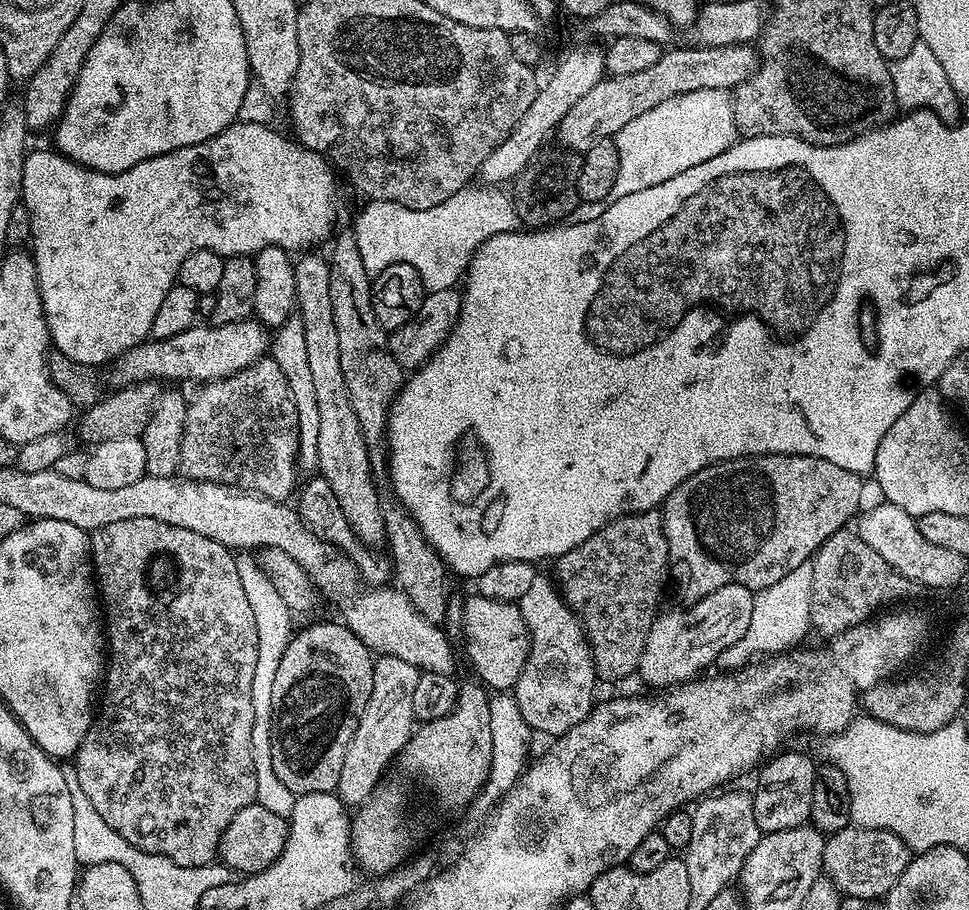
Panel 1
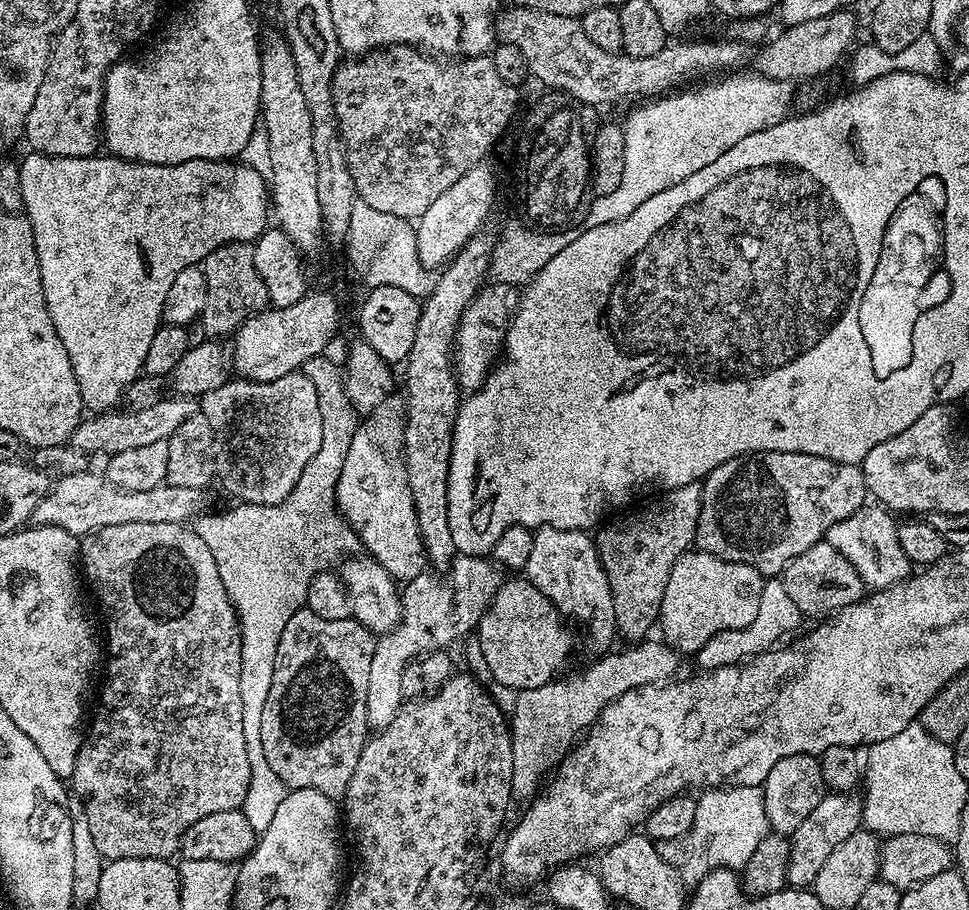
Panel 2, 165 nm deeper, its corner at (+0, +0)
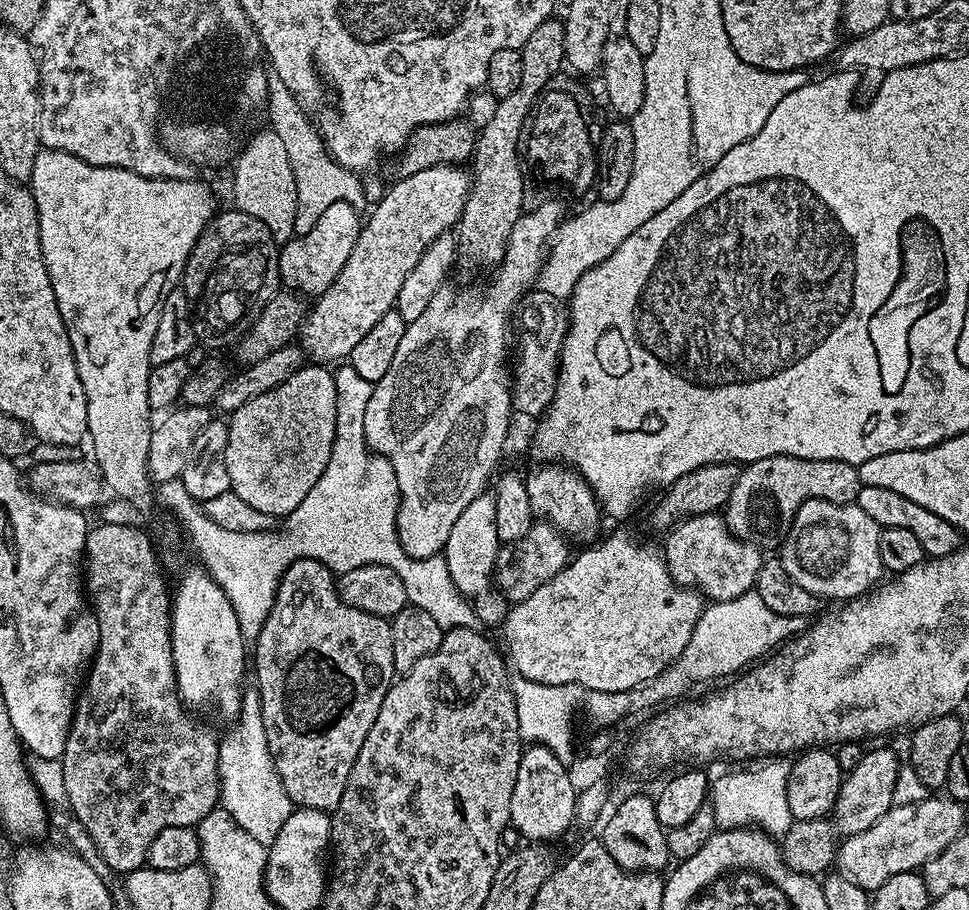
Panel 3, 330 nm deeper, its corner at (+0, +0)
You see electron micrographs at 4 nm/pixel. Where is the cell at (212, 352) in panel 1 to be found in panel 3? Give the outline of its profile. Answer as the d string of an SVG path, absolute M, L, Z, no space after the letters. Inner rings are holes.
M461 165L430 166L397 181L375 201L376 209L363 221L342 274L334 278L330 290L315 297L316 305L307 309L298 344L313 361L340 362L351 357L354 346L370 334L382 314L395 309L398 290L402 290L406 274L418 266L418 258L442 233L459 225L470 183L469 173Z

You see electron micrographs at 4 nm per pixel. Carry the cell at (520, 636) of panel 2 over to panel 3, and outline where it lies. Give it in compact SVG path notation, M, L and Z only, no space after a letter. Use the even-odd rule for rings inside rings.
M612 532L608 537L606 536L599 542L580 550L577 556L575 553L569 559L567 568L554 574L554 578L550 578L550 582L542 582L542 586L538 586L538 590L534 590L534 594L530 594L530 598L517 600L509 607L508 615L502 621L505 644L503 647L506 649L506 656L511 667L513 669L516 667L515 671L519 675L543 684L577 684L588 690L621 692L637 688L658 678L658 674L662 674L662 670L666 670L672 665L682 654L682 650L686 650L686 642L690 642L690 634L694 634L694 626L706 607L705 597L695 588L681 588L674 582L668 564L664 561L664 553L659 543L643 544L638 537L631 536L628 532Z

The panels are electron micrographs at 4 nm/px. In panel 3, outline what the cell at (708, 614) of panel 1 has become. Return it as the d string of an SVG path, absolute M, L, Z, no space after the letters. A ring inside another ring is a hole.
M706 512L681 519L667 536L668 541L662 544L664 561L674 582L681 588L695 588L712 602L738 598L755 589L758 570L765 557L760 556L761 549L757 545L733 536L723 515Z

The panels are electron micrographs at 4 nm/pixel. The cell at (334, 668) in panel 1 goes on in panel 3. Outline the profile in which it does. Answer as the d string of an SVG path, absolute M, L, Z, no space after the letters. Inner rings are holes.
M296 560L284 571L280 585L276 591L276 601L254 641L256 647L256 684L255 691L260 694L262 706L262 726L266 726L266 742L272 755L274 766L278 770L278 778L296 808L309 808L331 813L342 798L342 790L346 790L346 778L350 778L350 770L354 766L354 758L358 758L358 750L362 750L362 742L366 742L366 734L370 734L370 726L374 726L374 718L378 718L378 710L382 710L382 698L390 690L397 675L394 666L394 638L392 625L378 614L366 614L366 610L358 610L350 606L340 597L337 577L322 562L317 560Z

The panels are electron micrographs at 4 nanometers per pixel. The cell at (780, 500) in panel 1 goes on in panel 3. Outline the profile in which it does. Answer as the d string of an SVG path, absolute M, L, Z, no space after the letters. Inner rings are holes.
M771 456L743 465L738 482L722 509L725 524L733 536L747 538L757 546L779 541L792 524L794 514L808 500L835 504L855 501L860 483L860 469L841 460L807 460L793 456Z

